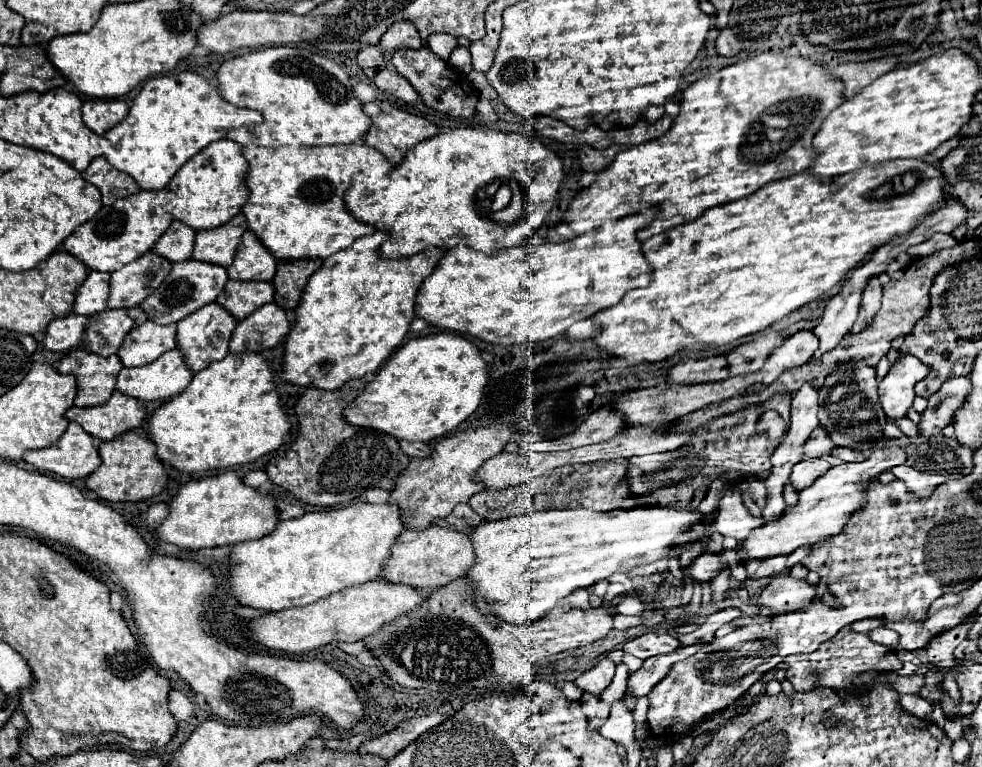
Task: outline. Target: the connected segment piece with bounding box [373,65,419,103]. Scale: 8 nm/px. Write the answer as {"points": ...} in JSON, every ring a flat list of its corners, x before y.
{"points":[[391,65,385,67,385,69,381,69,381,71,375,75,373,83,375,83,381,91,391,93,393,97,397,97,397,99,401,99,401,101,411,103,411,101,417,101,417,99,419,99,419,95,417,95,417,91,413,89,413,85,411,85,403,75,399,75,399,73,395,71,395,67,391,67]]}

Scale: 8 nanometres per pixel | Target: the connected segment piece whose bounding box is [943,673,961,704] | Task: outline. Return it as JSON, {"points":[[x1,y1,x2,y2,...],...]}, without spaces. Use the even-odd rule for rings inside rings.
{"points":[[949,673,948,675,945,675,944,681,943,681,943,687,946,689,946,692,948,695,957,703,959,704,961,701,961,695,960,690,958,689,958,686,955,685,955,679,954,674]]}

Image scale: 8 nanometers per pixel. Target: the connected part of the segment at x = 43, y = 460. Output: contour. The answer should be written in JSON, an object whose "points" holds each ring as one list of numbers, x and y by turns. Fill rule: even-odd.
{"points":[[69,423,65,435,55,445,25,453,23,461,65,479,83,479,101,467,95,439,77,423]]}

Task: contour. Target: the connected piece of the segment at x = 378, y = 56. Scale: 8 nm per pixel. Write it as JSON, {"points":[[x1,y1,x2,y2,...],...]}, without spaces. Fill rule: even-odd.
{"points":[[365,45,359,49,357,53,357,63,365,69,365,67,371,67,371,69,381,69,387,65,387,61,383,59,383,53,377,45]]}

